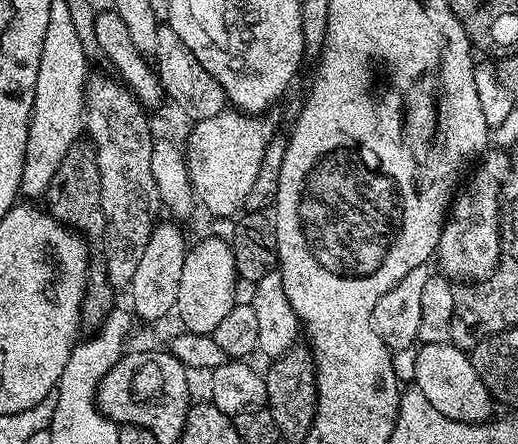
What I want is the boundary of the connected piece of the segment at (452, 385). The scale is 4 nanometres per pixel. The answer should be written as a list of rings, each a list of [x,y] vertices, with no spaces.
[[[425,343],[415,355],[414,386],[425,393],[425,401],[433,405],[445,417],[459,423],[482,423],[492,418],[493,400],[485,389],[483,379],[473,369],[471,356],[464,348],[454,343]]]

